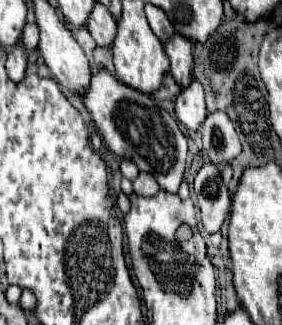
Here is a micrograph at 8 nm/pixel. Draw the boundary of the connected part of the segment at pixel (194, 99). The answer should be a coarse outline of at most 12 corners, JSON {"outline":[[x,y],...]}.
{"outline":[[192,80],[174,102],[176,118],[198,130],[206,118],[204,88]]}

